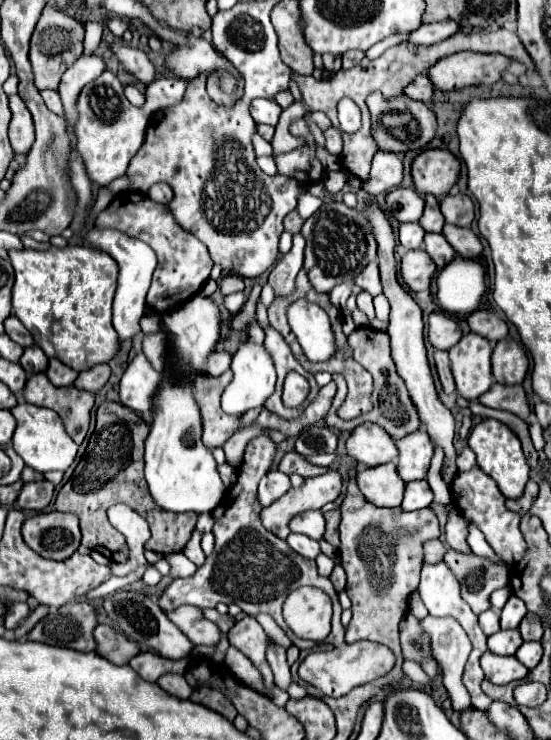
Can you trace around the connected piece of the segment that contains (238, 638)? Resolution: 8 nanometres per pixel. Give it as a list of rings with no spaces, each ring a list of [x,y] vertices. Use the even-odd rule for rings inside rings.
[[[253,616],[241,618],[237,624],[229,630],[227,637],[230,645],[241,650],[257,670],[261,670],[265,686],[273,686],[273,672],[267,660],[265,660],[265,650],[267,650],[267,634],[261,628],[261,624]]]

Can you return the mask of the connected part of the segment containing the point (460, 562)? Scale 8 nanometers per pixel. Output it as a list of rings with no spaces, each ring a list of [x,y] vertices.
[[[449,550],[445,554],[445,564],[457,576],[461,584],[461,596],[475,614],[489,610],[491,592],[507,586],[509,582],[509,566],[497,566],[491,560],[475,554],[459,554]]]

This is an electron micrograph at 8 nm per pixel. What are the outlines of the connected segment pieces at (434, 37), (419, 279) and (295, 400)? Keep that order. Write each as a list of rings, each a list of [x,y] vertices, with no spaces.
[[[431,22],[431,24],[421,24],[421,28],[411,34],[409,42],[429,46],[429,44],[435,44],[435,42],[441,42],[441,40],[453,36],[455,32],[459,32],[459,24],[455,24],[455,22]]]
[[[409,250],[401,260],[401,278],[413,292],[429,290],[435,270],[437,266],[425,250]]]
[[[289,372],[285,378],[285,386],[283,386],[283,404],[289,408],[301,406],[307,394],[309,394],[307,380],[297,372]]]

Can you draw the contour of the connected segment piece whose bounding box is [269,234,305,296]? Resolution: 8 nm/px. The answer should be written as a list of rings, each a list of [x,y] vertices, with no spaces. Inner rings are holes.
[[[295,234],[291,250],[275,264],[273,272],[269,274],[269,284],[273,286],[277,296],[293,292],[295,276],[303,266],[303,248],[305,248],[305,238],[301,234]]]

